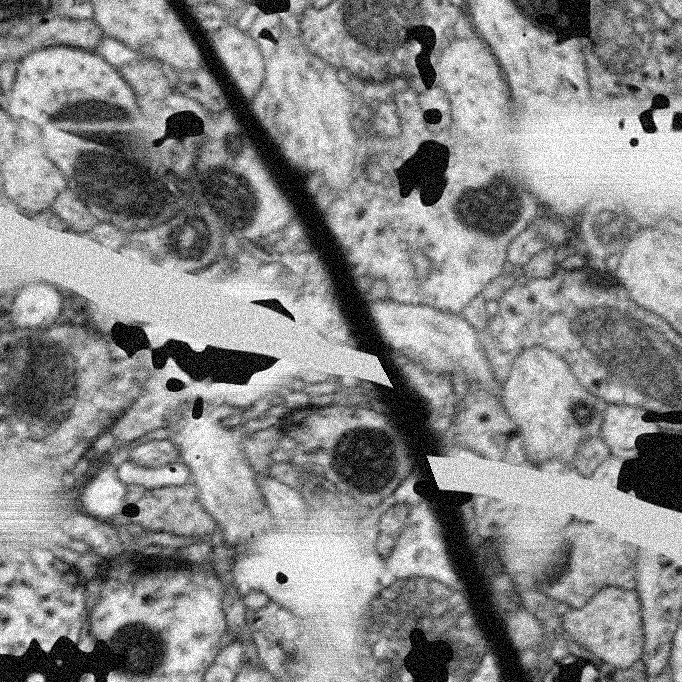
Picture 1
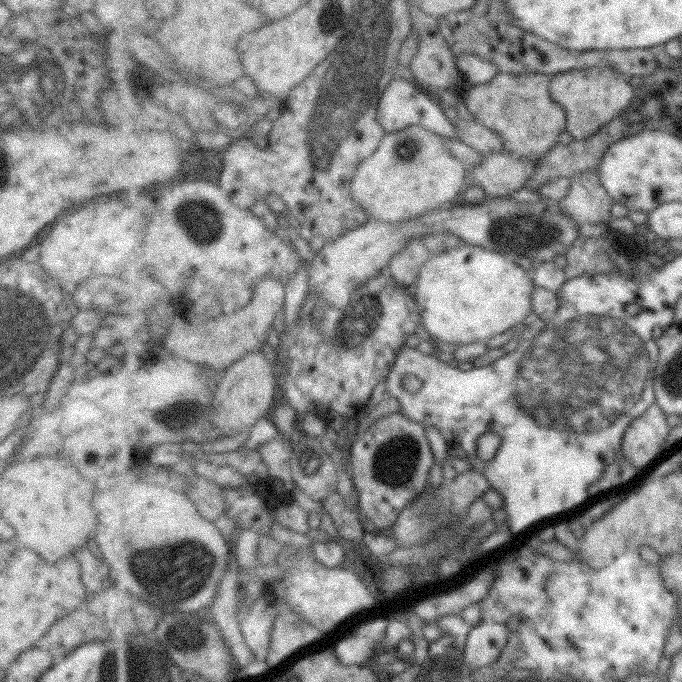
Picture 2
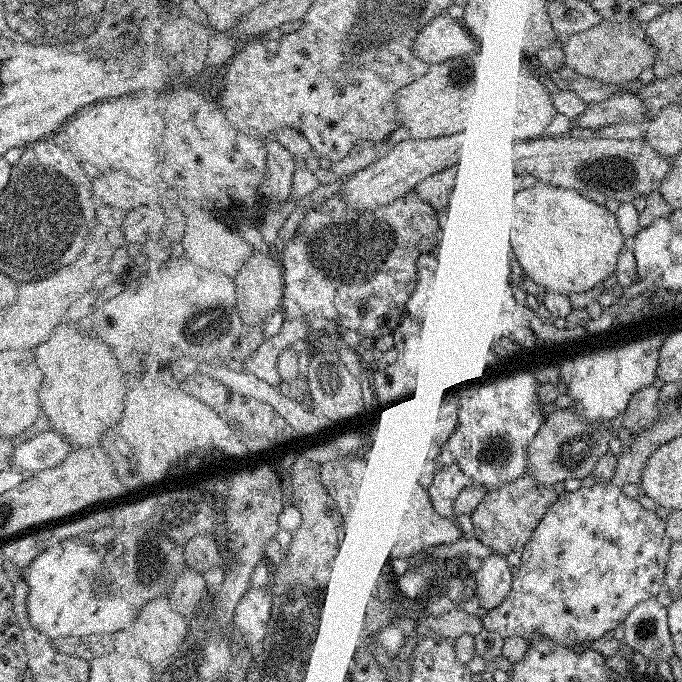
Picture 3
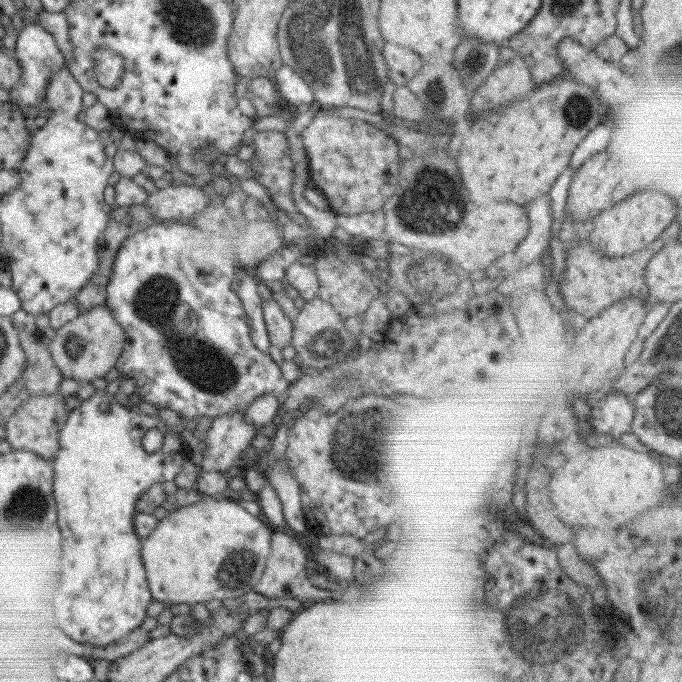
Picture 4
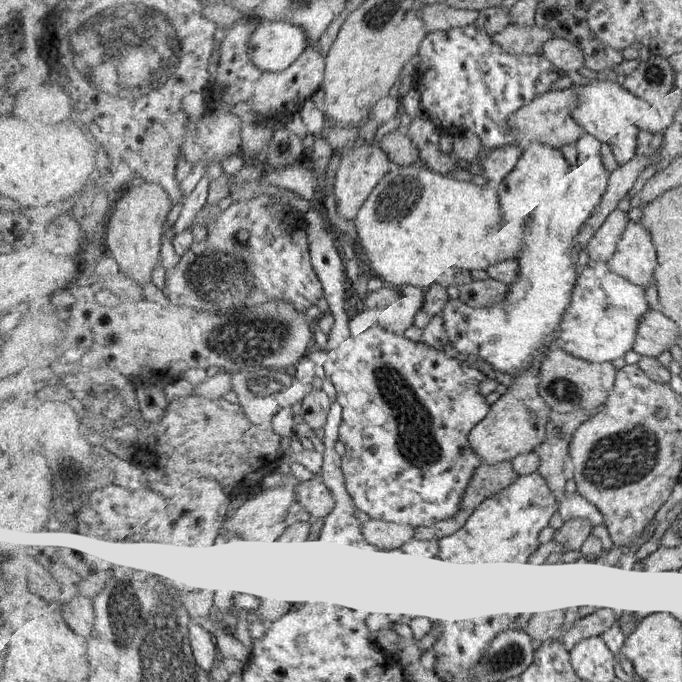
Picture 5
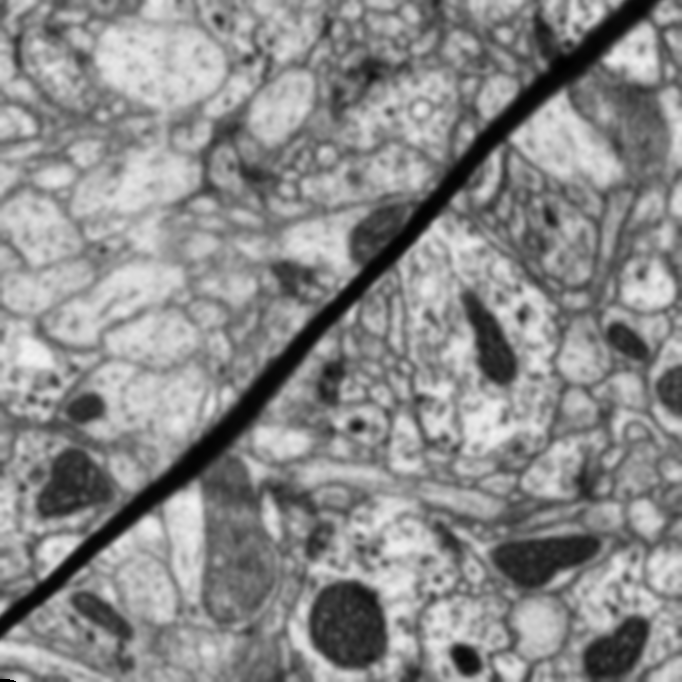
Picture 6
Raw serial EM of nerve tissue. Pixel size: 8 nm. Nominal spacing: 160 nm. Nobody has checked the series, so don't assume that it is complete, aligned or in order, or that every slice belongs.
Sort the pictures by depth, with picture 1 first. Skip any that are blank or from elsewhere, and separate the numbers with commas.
1, 2, 3, 4, 5, 6

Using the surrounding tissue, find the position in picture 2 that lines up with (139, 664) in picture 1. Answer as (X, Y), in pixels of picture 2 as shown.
(634, 634)

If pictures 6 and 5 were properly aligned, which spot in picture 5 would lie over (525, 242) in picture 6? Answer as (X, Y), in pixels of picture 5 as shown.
(452, 330)

